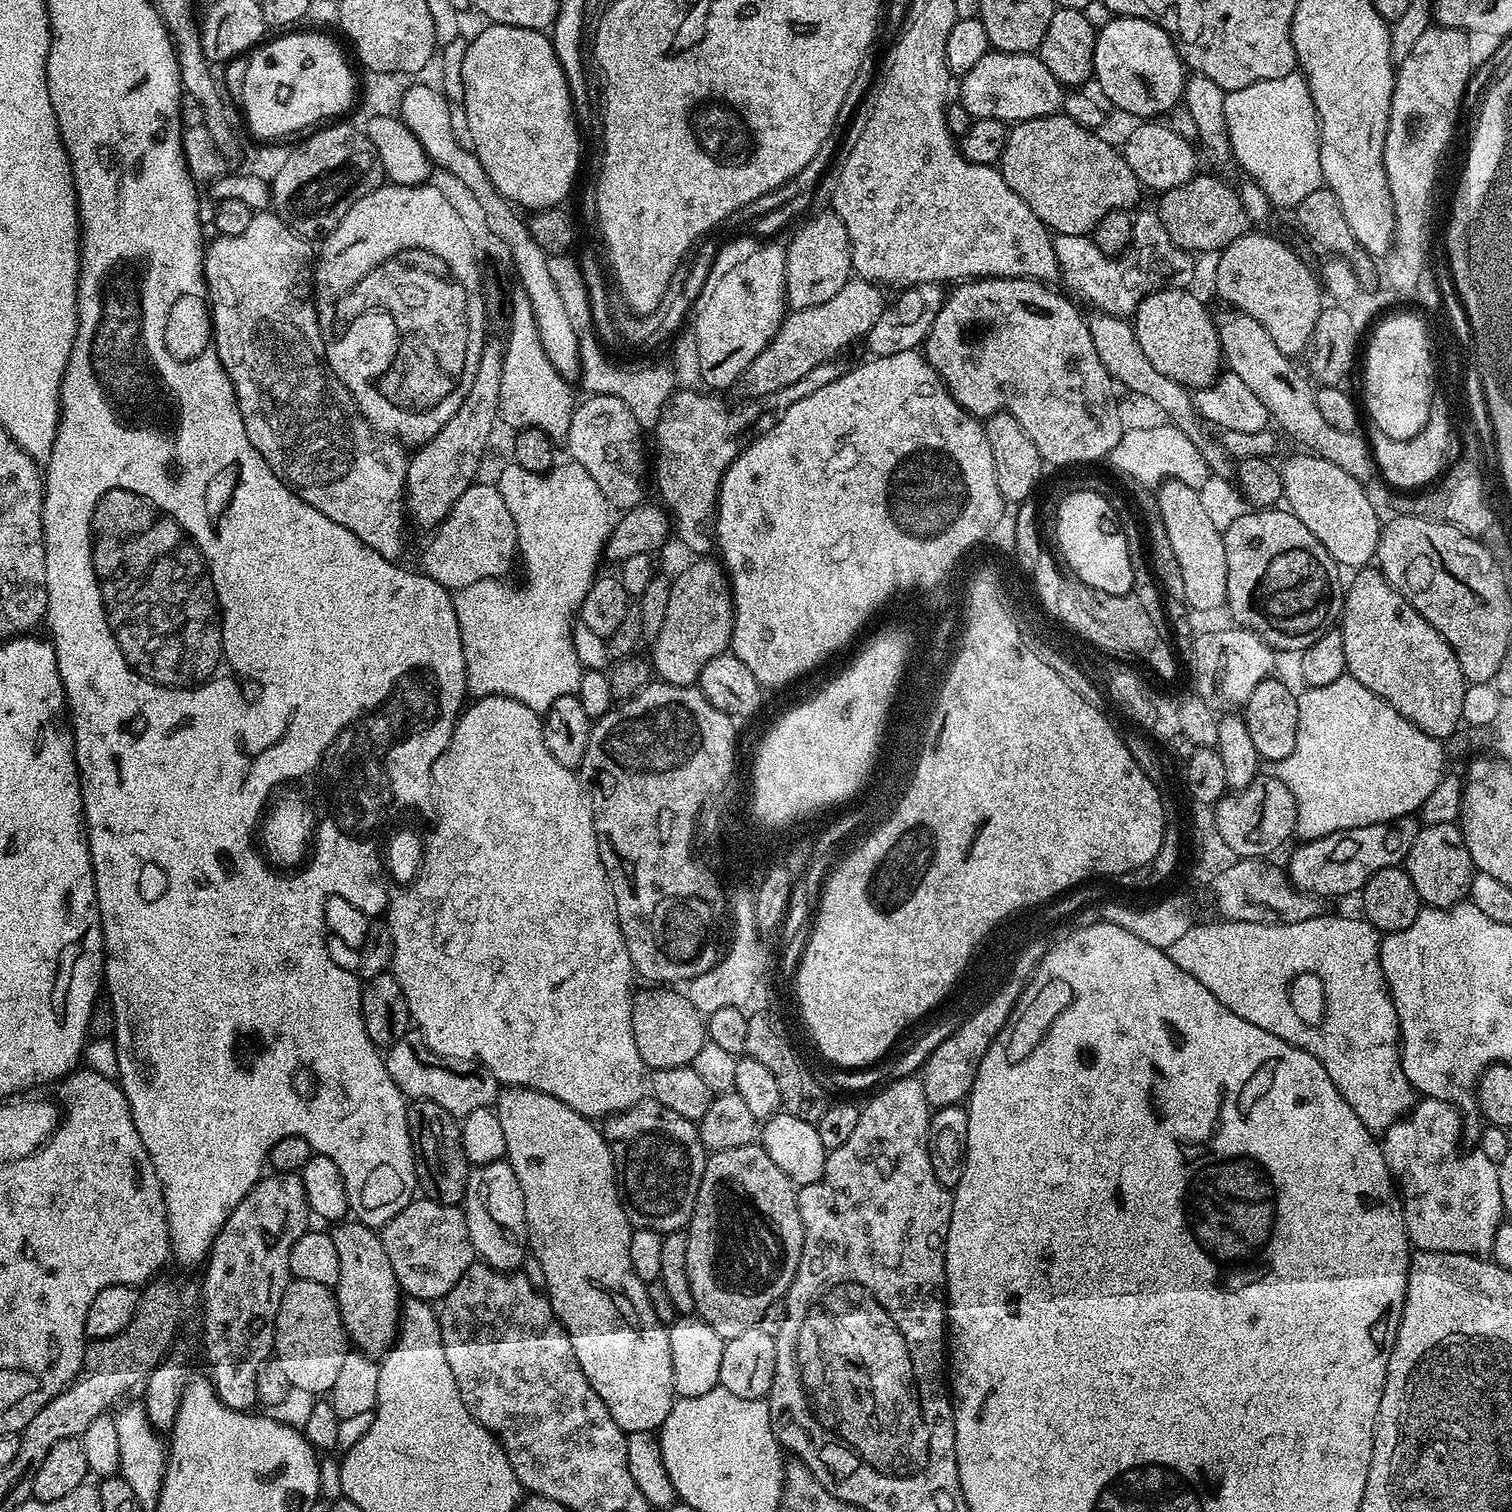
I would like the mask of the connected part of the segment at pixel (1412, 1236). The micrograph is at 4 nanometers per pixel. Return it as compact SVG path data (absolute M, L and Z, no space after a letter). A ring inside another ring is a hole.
M1427 1098L1417 1099L1407 1116L1401 1116L1399 1120L1395 1120L1383 1132L1382 1147L1386 1158L1386 1166L1392 1172L1392 1179L1398 1185L1400 1199L1404 1205L1404 1225L1408 1231L1411 1247L1422 1252L1465 1252L1471 1256L1483 1257L1485 1254L1491 1253L1495 1232L1498 1230L1502 1223L1502 1217L1505 1215L1504 1207L1502 1206L1502 1190L1498 1186L1498 1174L1496 1173L1498 1164L1495 1159L1491 1160L1484 1152L1460 1152L1460 1132L1462 1136L1460 1119L1462 1119L1461 1113L1452 1104Z

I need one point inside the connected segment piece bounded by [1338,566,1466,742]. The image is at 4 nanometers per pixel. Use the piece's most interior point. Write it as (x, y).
(1390, 648)

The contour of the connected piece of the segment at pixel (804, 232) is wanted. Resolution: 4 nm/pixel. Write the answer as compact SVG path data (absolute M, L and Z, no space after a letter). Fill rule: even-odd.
M820 210L817 216L812 216L792 236L792 241L787 241L784 253L786 254L786 286L784 287L784 299L789 309L809 308L810 306L822 306L829 298L834 298L842 286L846 286L848 280L853 279L852 247L850 246L850 234L846 234L846 226L842 218L831 210Z

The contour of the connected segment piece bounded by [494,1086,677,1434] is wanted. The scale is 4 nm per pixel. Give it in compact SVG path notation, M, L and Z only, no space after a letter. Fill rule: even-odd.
M505 1087L496 1097L494 1111L501 1120L502 1133L506 1138L505 1150L508 1165L514 1170L514 1174L518 1174L518 1186L522 1190L522 1198L526 1206L530 1256L531 1259L532 1256L536 1259L536 1264L540 1267L540 1276L544 1279L543 1291L548 1297L554 1314L560 1319L565 1336L570 1338L570 1346L574 1346L574 1358L578 1358L578 1366L582 1374L586 1374L590 1386L594 1386L598 1398L606 1402L606 1410L610 1410L610 1418L618 1422L618 1426L625 1434L630 1432L655 1433L662 1426L662 1422L666 1422L666 1414L670 1414L672 1401L677 1399L674 1390L674 1366L670 1362L670 1338L668 1328L661 1324L660 1319L654 1314L654 1306L650 1306L648 1284L642 1278L638 1278L638 1274L634 1274L634 1266L630 1263L630 1238L634 1229L626 1218L624 1204L620 1201L620 1185L616 1182L616 1167L608 1140L597 1125L596 1128L592 1125L595 1123L589 1117L570 1110L566 1102L558 1102L558 1098L550 1094L542 1094L533 1088Z

